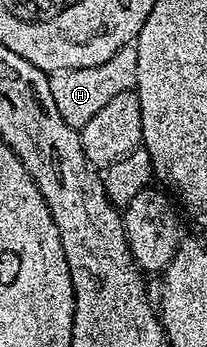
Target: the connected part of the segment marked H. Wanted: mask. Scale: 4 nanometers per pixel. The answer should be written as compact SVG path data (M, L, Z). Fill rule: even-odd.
M135 45L123 46L110 60L98 64L94 68L74 68L73 70L53 70L50 74L50 92L54 96L54 104L58 104L58 112L62 112L62 120L77 128L84 126L86 120L92 119L111 98L118 92L136 89L138 76L138 52Z

